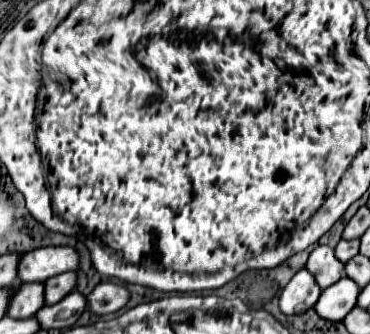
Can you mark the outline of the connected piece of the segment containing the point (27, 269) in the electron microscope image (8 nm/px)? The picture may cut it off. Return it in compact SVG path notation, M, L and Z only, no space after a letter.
M47 246L25 252L17 264L17 278L21 282L45 282L51 276L77 270L79 256L67 246Z

